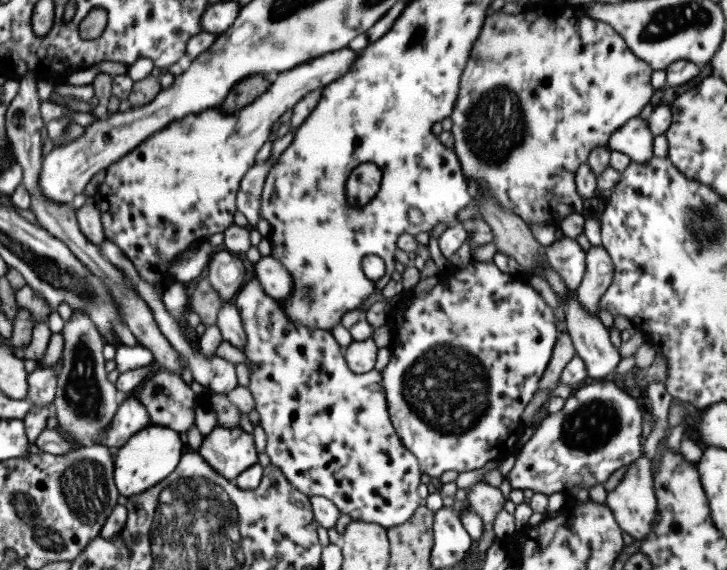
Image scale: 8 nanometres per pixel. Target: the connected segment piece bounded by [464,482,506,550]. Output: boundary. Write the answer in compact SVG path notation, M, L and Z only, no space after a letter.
M480 482L468 490L467 498L464 502L472 510L478 514L483 522L484 532L480 539L480 548L486 550L490 548L492 543L497 540L494 536L494 518L505 504L504 496L499 488L489 486L484 482Z

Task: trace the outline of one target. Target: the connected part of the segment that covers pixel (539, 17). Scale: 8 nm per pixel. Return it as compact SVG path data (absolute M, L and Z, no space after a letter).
M543 4L528 7L519 14L506 14L503 10L494 12L492 16L486 16L480 36L472 45L468 64L460 77L459 91L452 114L452 128L450 132L455 138L455 146L452 148L460 159L464 176L469 186L476 189L486 189L498 200L502 208L514 212L520 216L529 226L530 224L550 225L560 222L570 214L582 214L584 200L578 194L575 183L575 174L581 164L587 162L593 148L602 144L608 144L610 135L624 126L628 120L639 116L640 111L655 93L651 86L653 68L638 58L625 43L623 36L612 26L594 18L588 18L582 7L568 7L554 9Z

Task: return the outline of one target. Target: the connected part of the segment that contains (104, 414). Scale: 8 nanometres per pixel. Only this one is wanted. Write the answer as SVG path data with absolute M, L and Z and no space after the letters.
M82 311L72 313L71 318L64 323L61 334L64 348L58 364L57 387L52 402L58 429L74 440L76 448L83 447L86 438L92 440L90 444L97 445L114 419L122 398L115 384L106 377L106 361L102 355L106 341L94 321Z

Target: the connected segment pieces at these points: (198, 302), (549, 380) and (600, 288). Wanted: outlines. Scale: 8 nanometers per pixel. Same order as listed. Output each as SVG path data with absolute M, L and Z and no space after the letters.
M205 277L199 278L192 295L189 296L189 308L200 316L201 323L206 327L216 323L222 305L220 295L213 289L210 281Z
M562 332L554 345L550 362L540 379L539 390L536 393L544 388L550 388L552 384L560 380L564 367L576 355L576 349L573 347L570 335L567 332Z
M602 245L591 246L586 251L585 261L584 278L574 292L584 310L597 314L598 301L613 281L614 265Z

